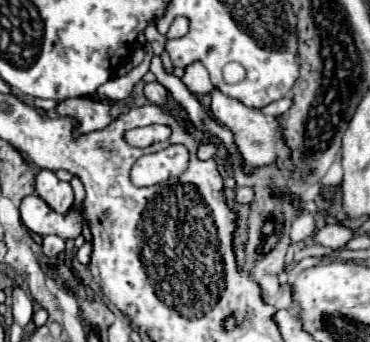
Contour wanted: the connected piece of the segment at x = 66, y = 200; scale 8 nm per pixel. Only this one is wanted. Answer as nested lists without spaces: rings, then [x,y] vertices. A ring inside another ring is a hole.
[[[45,169],[39,171],[35,181],[35,191],[53,211],[61,215],[67,215],[67,211],[71,211],[75,205],[75,195],[71,185],[65,181],[59,181],[51,171],[45,171]]]

